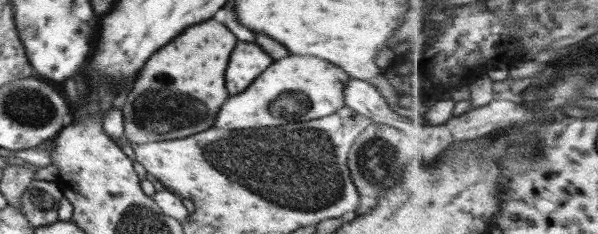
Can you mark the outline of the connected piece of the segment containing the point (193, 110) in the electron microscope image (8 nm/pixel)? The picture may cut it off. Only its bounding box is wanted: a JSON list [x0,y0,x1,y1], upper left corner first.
[119,19,234,145]

